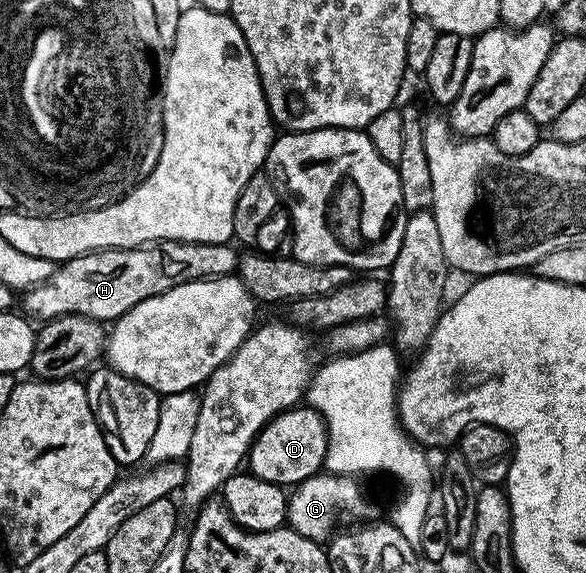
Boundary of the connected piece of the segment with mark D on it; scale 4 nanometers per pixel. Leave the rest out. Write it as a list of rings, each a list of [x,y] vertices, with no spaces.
[[[301,404],[270,419],[254,439],[247,455],[248,473],[282,488],[298,486],[324,467],[328,450],[328,428],[317,409]]]

